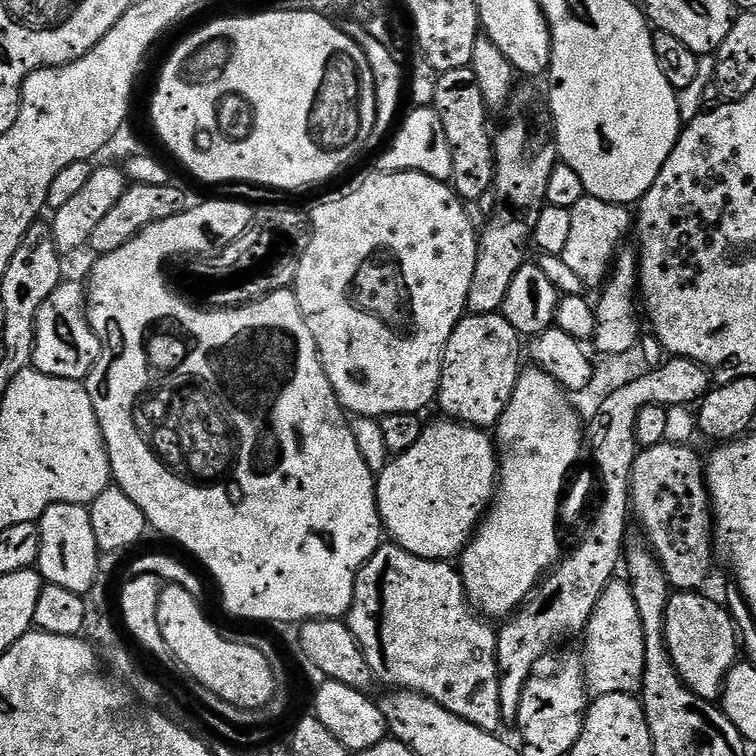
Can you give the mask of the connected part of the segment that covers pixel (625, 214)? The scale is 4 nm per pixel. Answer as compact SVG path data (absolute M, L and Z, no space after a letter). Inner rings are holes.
M585 194L570 210L568 237L564 243L562 263L588 288L599 289L607 281L614 261L621 251L624 235L629 235L634 216L623 204L611 204Z

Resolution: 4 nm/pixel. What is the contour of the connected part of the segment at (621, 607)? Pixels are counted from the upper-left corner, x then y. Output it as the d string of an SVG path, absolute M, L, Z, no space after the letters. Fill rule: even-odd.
M614 578L602 590L602 596L594 606L588 618L588 625L584 627L582 641L584 640L584 656L582 667L584 670L585 689L593 697L606 694L636 694L641 691L644 682L644 631L642 618L638 618L638 606L634 606L634 594L630 594L630 586L620 578Z

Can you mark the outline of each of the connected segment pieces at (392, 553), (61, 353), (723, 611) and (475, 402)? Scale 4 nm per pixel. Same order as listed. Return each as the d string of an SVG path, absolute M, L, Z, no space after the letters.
M381 543L380 549L365 562L356 576L354 598L346 623L373 677L379 683L381 680L384 684L393 684L393 689L417 692L420 696L438 702L438 706L450 710L450 714L487 732L501 731L498 702L500 671L496 665L497 629L481 619L470 607L459 571L451 563L418 558L397 544Z
M65 279L38 310L31 367L54 378L83 381L98 363L101 347L99 336L88 325L85 285Z
M683 590L669 595L664 615L664 640L668 643L672 664L685 687L702 700L716 702L724 691L724 679L738 662L738 635L728 608L700 595L704 594Z
M500 312L490 314L466 314L454 326L450 334L450 342L446 342L444 361L440 371L440 389L436 392L435 403L445 417L458 424L468 424L471 428L491 429L502 418L510 398L514 394L516 379L520 377L520 333L510 326L510 322Z

